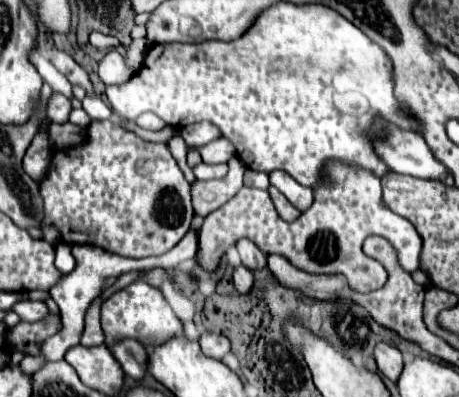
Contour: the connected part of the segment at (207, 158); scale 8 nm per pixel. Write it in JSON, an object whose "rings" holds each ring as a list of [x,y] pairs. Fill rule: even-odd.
{"rings":[[[224,137],[218,139],[218,141],[212,141],[212,143],[204,145],[204,147],[196,147],[196,149],[198,149],[202,161],[208,163],[208,165],[226,163],[236,153],[236,149],[232,147],[232,143],[228,139],[224,139]]]}

